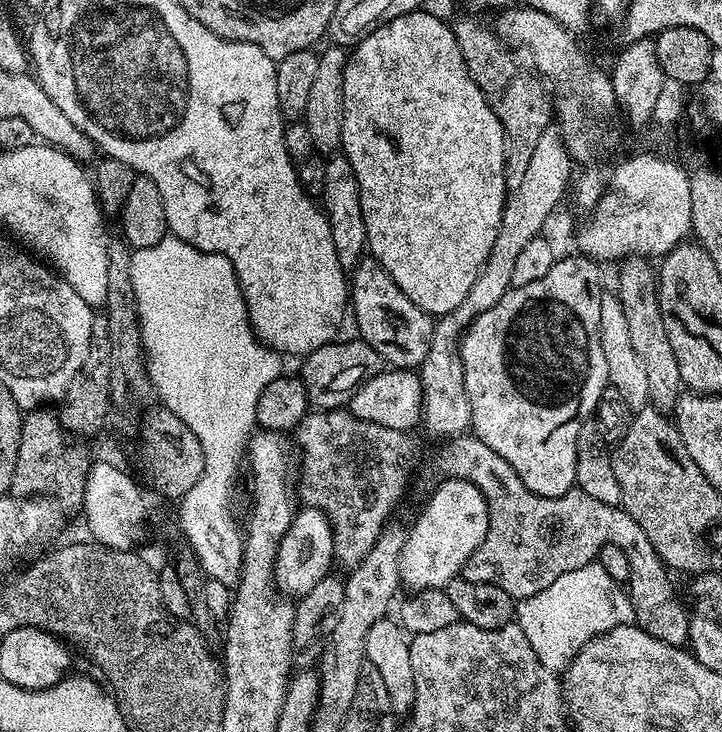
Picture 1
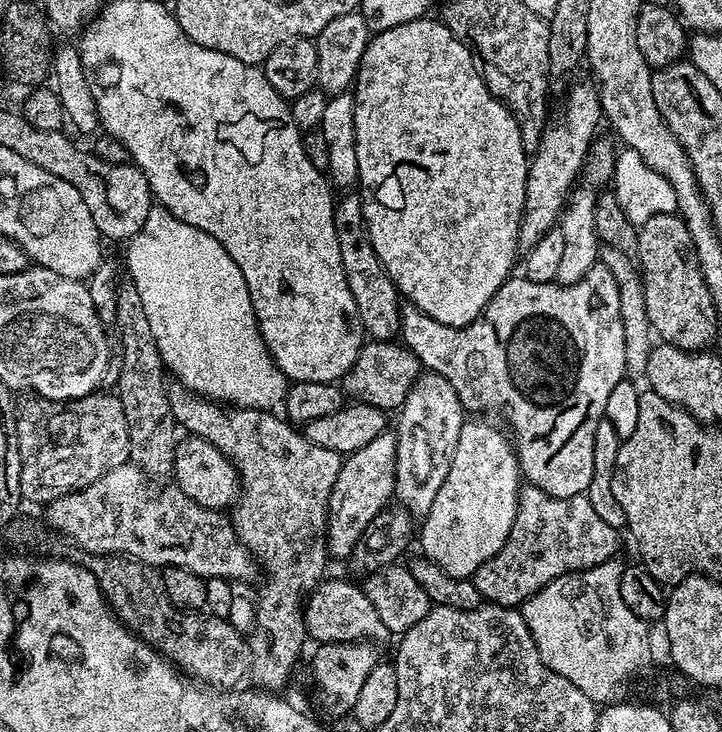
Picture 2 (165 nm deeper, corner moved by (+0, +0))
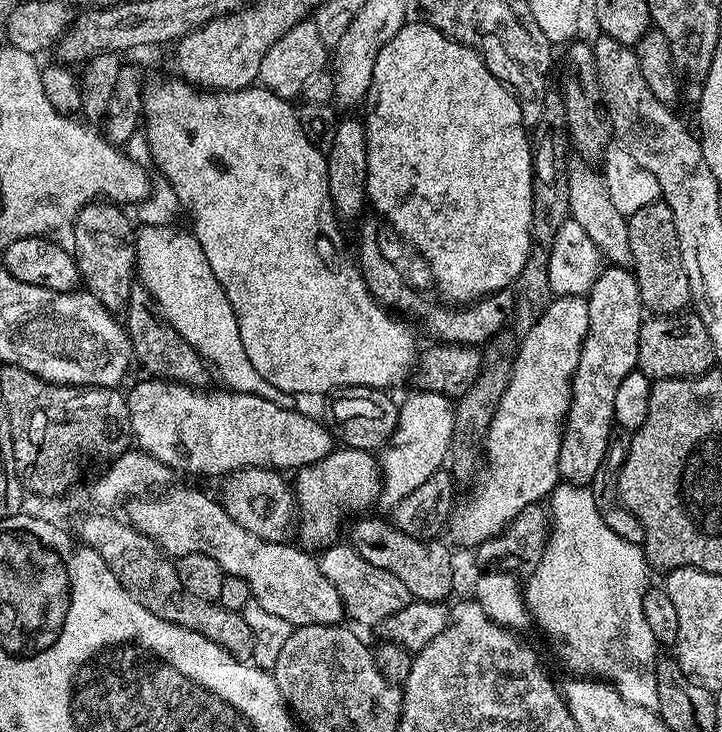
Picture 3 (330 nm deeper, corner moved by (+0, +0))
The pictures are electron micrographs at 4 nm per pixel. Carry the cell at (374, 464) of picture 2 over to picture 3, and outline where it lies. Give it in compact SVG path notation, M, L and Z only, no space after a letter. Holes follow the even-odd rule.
M416 390L399 405L396 433L388 439L378 456L382 491L378 497L379 507L391 510L406 494L411 494L430 478L430 474L445 467L452 451L452 435L456 425L453 401L442 394Z

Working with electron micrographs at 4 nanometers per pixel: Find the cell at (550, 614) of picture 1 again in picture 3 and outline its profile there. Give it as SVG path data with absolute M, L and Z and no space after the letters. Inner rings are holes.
M561 483L559 487L553 491L550 497L550 503L552 503L552 508L550 507L548 544L544 547L544 553L538 562L538 566L533 572L528 573L526 583L522 588L526 611L529 617L531 617L535 623L536 620L540 623L540 628L548 635L548 640L552 643L553 650L560 655L561 662L572 671L569 673L575 674L580 678L599 678L609 684L613 684L618 690L618 694L622 694L622 698L626 698L626 702L630 702L634 706L642 706L643 708L659 709L660 699L658 698L658 678L656 677L658 645L654 638L653 631L650 630L649 623L646 622L646 615L643 614L643 598L650 589L650 583L648 583L650 569L648 559L644 556L643 547L634 542L626 542L626 538L618 538L618 534L614 534L614 530L610 530L610 526L606 526L606 522L600 513L601 507L596 503L591 487L583 484Z

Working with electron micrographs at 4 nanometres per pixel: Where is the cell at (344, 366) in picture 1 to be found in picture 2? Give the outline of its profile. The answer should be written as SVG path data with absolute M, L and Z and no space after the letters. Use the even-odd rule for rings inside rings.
M372 340L360 349L354 366L350 366L350 370L342 377L342 388L353 401L385 410L399 410L421 374L422 365L419 358L405 348L403 343Z

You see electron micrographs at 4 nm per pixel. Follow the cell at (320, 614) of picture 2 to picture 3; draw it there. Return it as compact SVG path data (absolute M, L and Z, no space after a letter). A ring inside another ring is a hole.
M176 492L165 500L140 498L127 505L126 519L133 528L146 534L169 557L186 554L207 554L229 576L242 578L252 591L252 599L286 618L294 626L302 624L339 624L345 619L344 603L334 586L322 574L319 559L311 551L292 542L263 540L250 534L230 514L226 514L219 499L202 492Z

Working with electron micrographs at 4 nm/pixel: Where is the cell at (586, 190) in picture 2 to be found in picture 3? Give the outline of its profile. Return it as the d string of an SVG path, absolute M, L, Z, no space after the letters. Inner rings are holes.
M556 296L542 318L538 318L538 322L534 322L534 326L523 333L524 345L521 348L519 345L515 351L512 377L506 386L506 394L502 394L502 402L498 402L498 410L494 410L488 437L484 439L482 475L471 485L473 488L468 500L461 499L452 510L450 533L458 543L465 544L468 550L498 535L515 516L526 510L526 506L540 504L543 496L544 499L551 497L557 487L561 479L558 458L568 408L572 404L572 375L576 373L580 347L588 333L589 322L588 301L585 297Z

